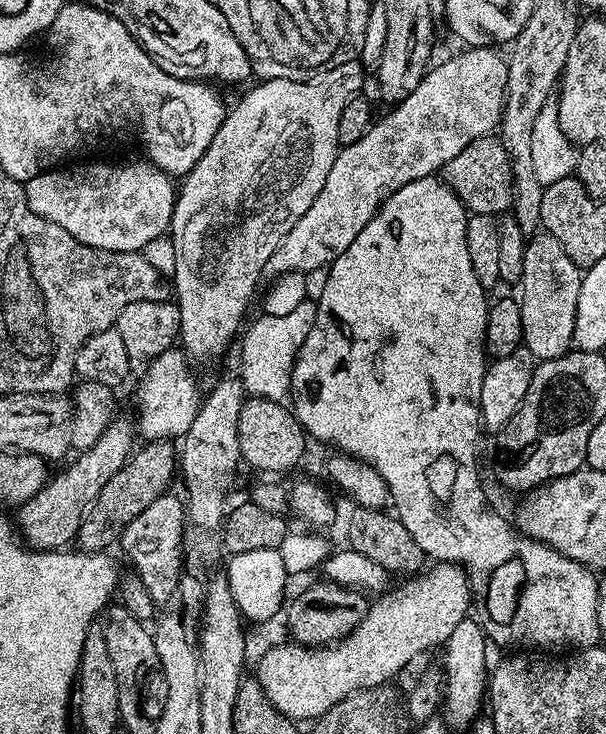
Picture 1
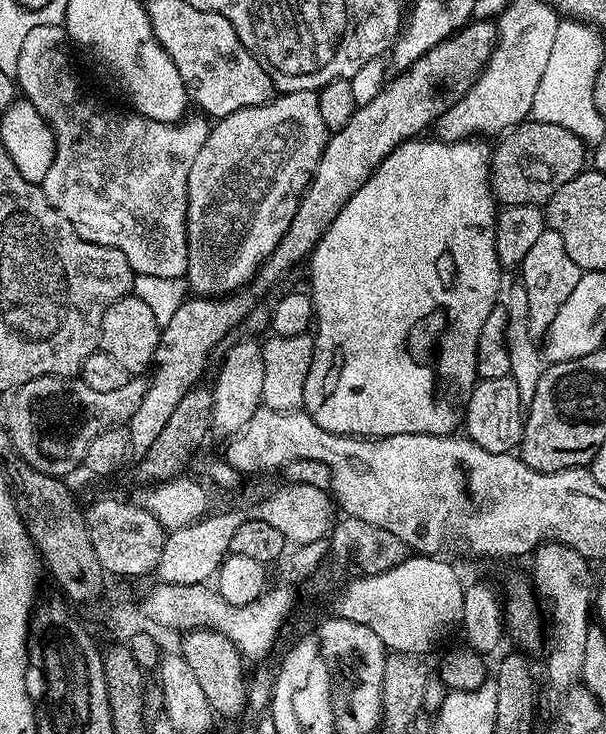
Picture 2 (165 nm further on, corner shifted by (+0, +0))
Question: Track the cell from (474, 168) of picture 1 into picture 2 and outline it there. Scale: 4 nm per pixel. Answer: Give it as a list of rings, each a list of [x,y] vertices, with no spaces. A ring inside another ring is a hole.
[[[529,118],[523,124],[517,124],[515,128],[503,133],[499,140],[500,145],[497,148],[493,147],[490,152],[492,195],[504,206],[509,204],[547,205],[554,190],[566,186],[566,182],[570,182],[570,178],[585,171],[590,160],[589,149],[584,140],[578,138],[578,134],[570,134],[570,130],[565,130],[562,126],[554,126],[550,122],[542,122],[541,120]]]

